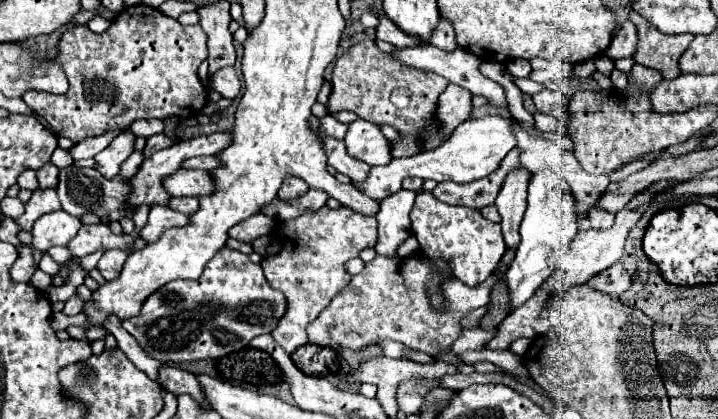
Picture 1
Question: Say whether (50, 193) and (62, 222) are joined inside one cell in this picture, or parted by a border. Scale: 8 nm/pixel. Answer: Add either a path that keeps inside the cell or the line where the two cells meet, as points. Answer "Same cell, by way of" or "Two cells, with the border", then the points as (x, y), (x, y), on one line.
Two cells, with the border (31, 231), (35, 222), (41, 216), (62, 209)

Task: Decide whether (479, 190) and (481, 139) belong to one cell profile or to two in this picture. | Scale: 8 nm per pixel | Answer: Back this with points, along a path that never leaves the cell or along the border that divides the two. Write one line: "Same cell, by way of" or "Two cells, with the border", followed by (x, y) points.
Two cells, with the border (438, 183), (446, 181), (467, 183), (481, 180), (481, 178), (496, 172), (500, 168), (503, 158), (507, 156), (511, 148), (517, 145)

